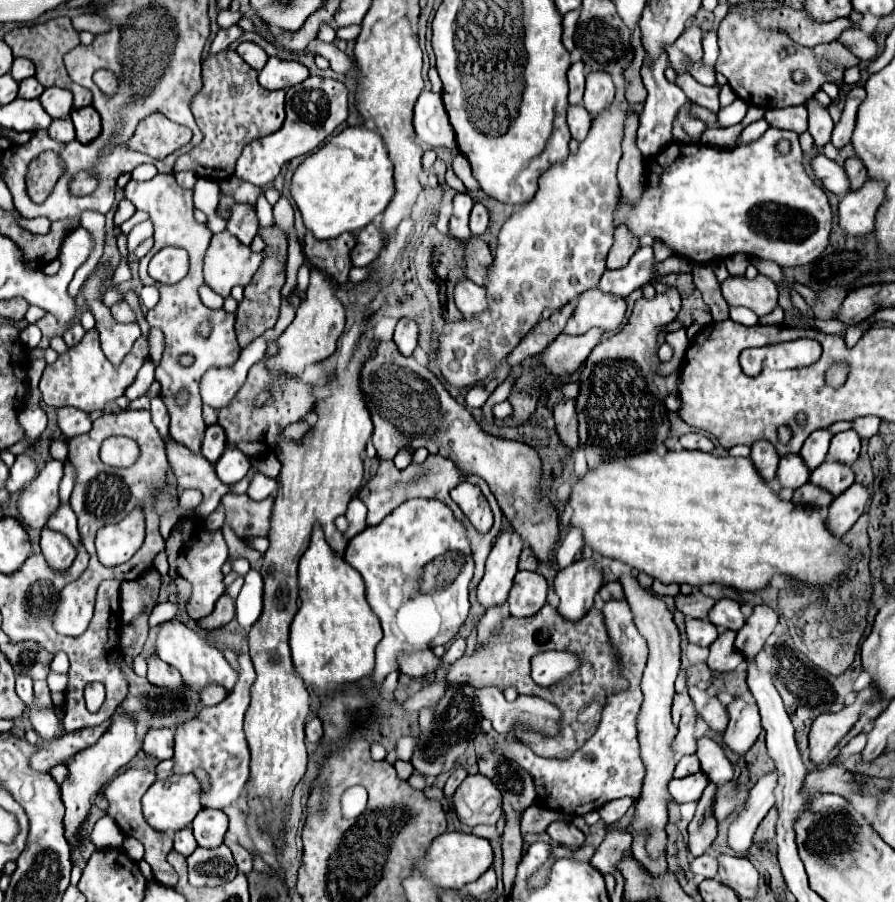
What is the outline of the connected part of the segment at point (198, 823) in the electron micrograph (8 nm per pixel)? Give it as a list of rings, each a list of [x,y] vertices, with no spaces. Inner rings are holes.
[[[201,809],[201,813],[197,813],[197,817],[191,823],[191,829],[199,847],[219,847],[227,831],[227,815],[215,809]]]

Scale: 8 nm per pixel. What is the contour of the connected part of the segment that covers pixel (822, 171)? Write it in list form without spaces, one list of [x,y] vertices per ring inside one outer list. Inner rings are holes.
[[[815,155],[811,159],[811,167],[815,171],[815,177],[831,193],[839,195],[839,193],[847,193],[849,191],[849,179],[845,175],[845,169],[841,165],[837,165],[835,161],[827,159],[825,155]]]

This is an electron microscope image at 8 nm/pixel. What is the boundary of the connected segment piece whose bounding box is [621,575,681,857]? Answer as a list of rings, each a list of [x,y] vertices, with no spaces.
[[[633,575],[621,577],[621,585],[625,589],[625,599],[633,611],[635,627],[645,637],[647,647],[649,647],[649,661],[647,661],[647,667],[643,671],[643,681],[641,681],[645,701],[643,701],[639,723],[637,723],[641,757],[643,757],[643,763],[647,767],[647,775],[645,775],[645,783],[643,783],[643,793],[641,793],[639,803],[637,803],[635,819],[631,821],[627,831],[629,833],[649,831],[647,851],[651,853],[651,857],[657,857],[661,851],[665,851],[665,845],[667,845],[667,833],[665,833],[667,803],[669,803],[667,783],[673,779],[673,771],[675,771],[671,741],[675,737],[673,733],[677,733],[677,727],[671,721],[671,701],[675,695],[673,683],[675,683],[675,677],[677,677],[679,665],[681,665],[681,661],[679,661],[681,639],[679,639],[679,631],[677,631],[673,621],[673,613],[667,609],[667,605],[661,599],[657,599],[657,595],[643,589]]]

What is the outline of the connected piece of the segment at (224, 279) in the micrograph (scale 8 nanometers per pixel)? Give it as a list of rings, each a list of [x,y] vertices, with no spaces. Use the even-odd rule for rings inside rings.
[[[221,231],[221,233],[215,233],[211,243],[209,243],[209,249],[205,253],[205,283],[219,295],[223,297],[229,297],[231,289],[235,285],[249,285],[255,271],[259,269],[261,261],[263,261],[263,253],[253,253],[247,245],[243,245],[241,241],[237,241],[237,237],[233,237],[229,231]]]

